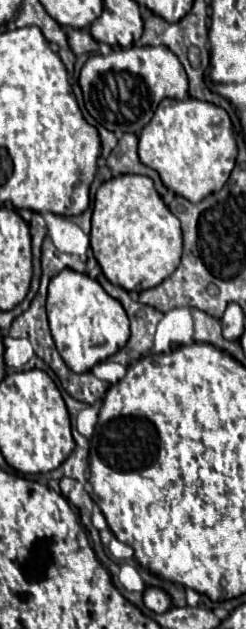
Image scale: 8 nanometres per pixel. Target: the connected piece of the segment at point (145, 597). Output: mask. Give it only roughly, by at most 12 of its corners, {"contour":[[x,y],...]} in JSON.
{"contour":[[146,587],[142,601],[154,613],[170,609],[170,597],[158,587]]}

